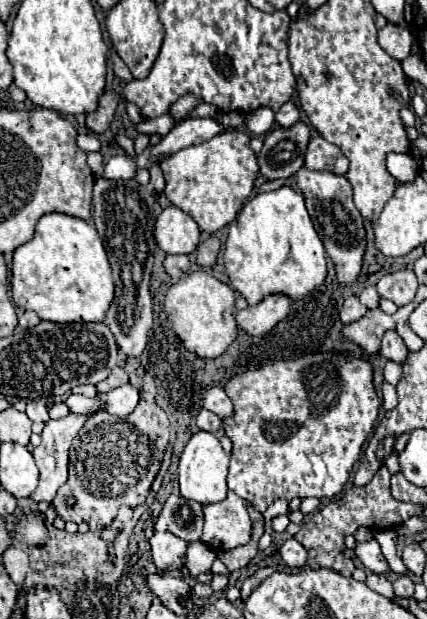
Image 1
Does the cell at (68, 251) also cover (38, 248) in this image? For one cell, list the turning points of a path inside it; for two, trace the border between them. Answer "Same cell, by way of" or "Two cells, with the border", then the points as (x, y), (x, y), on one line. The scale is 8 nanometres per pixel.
Same cell, by way of (57, 260)

